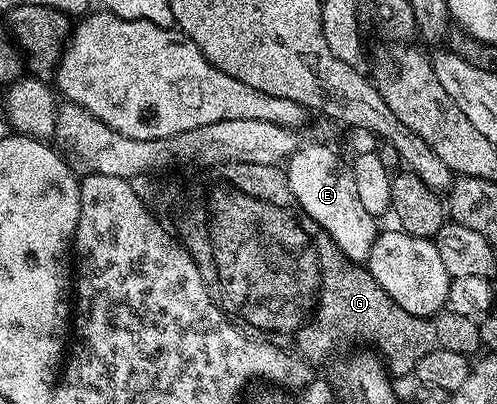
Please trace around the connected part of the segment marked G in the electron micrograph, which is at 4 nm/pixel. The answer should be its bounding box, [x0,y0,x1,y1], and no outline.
[293,247,481,377]

